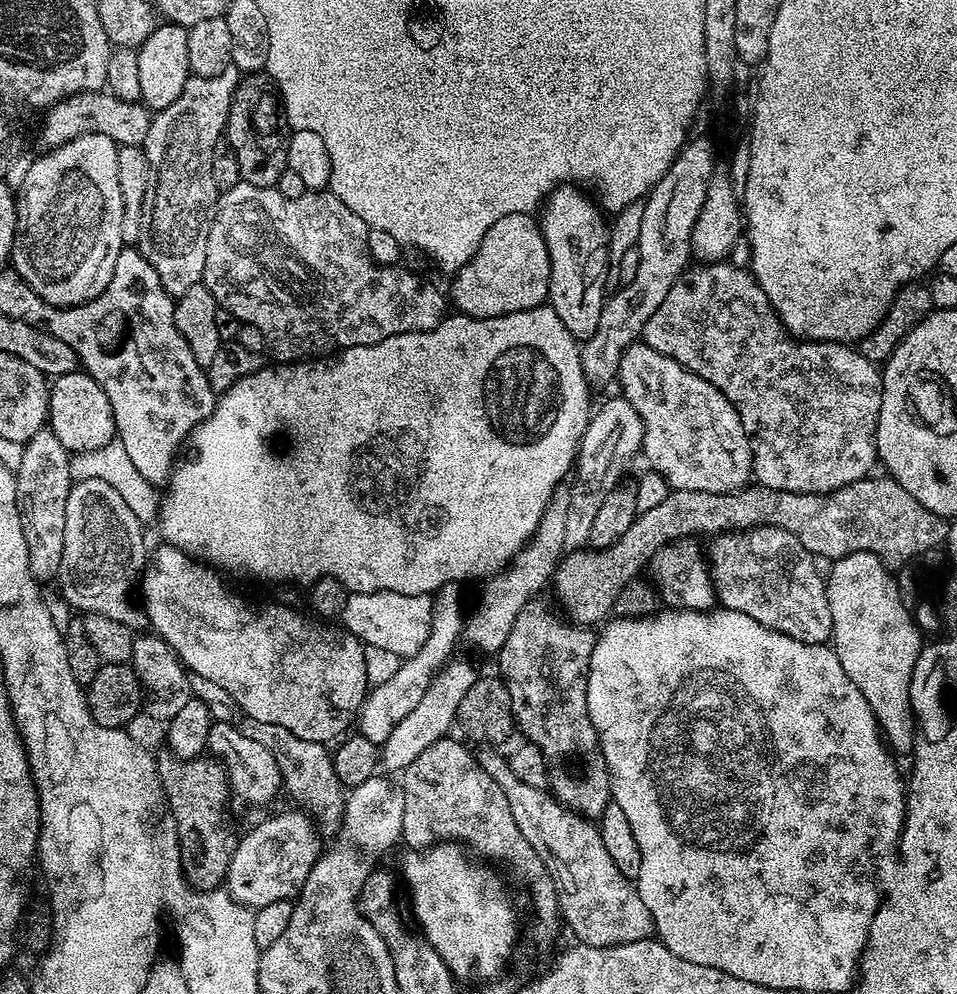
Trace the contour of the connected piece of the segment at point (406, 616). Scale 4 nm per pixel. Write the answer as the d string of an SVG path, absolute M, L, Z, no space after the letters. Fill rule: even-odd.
M354 592L346 602L346 610L338 618L345 632L356 637L359 643L369 649L377 648L380 652L389 652L396 658L407 658L418 654L422 650L422 642L426 642L430 630L432 617L432 596L419 596L418 594L394 594L393 592Z

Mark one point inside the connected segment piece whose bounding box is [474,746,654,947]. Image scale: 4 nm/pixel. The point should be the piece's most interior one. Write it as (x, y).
(602, 908)

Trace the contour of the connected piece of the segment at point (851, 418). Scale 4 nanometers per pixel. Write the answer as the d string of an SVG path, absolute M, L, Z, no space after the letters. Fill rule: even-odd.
M729 262L697 263L689 267L670 286L670 294L662 301L662 306L650 314L650 322L646 322L642 333L642 340L649 344L660 354L668 355L675 362L681 364L686 370L700 375L716 386L737 408L741 416L742 426L748 435L753 450L752 475L755 483L763 488L777 488L778 490L790 490L791 493L832 493L850 482L858 482L864 479L877 467L876 455L876 423L878 422L878 410L880 409L880 378L881 369L871 364L855 347L839 343L834 340L802 340L793 338L784 325L780 323L779 316L772 311L772 304L766 298L762 286L752 275L748 268L739 268Z

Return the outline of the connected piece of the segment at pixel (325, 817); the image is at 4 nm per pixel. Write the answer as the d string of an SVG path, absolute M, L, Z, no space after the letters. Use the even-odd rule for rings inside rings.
M251 718L239 721L238 727L246 738L254 738L254 742L262 742L270 754L274 754L274 762L278 762L283 791L312 818L321 837L335 837L344 822L344 802L346 789L344 783L334 774L332 752L321 741L298 738L286 726L276 726L274 722L258 722Z

